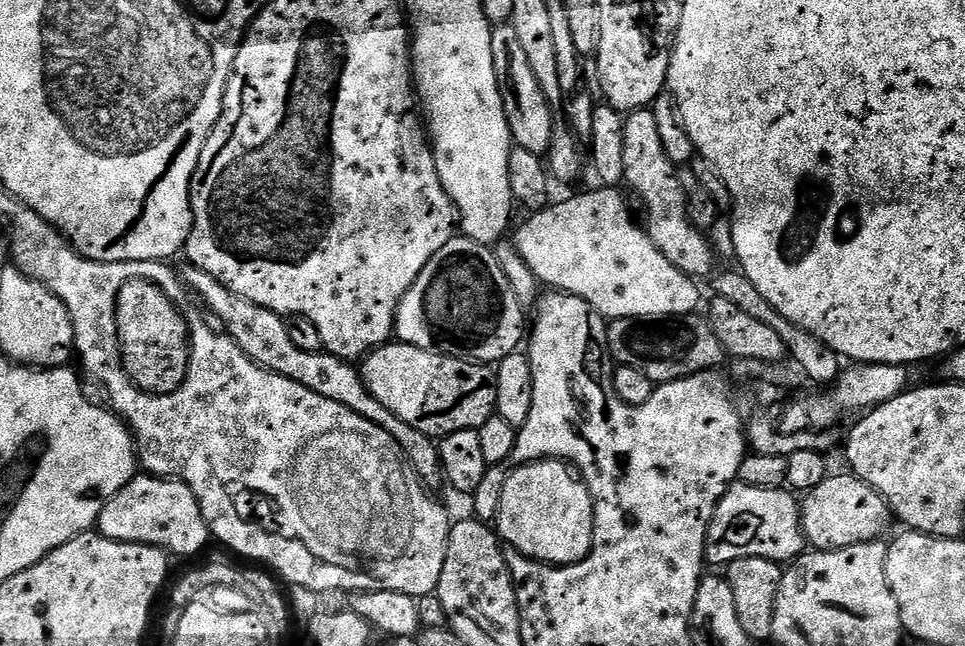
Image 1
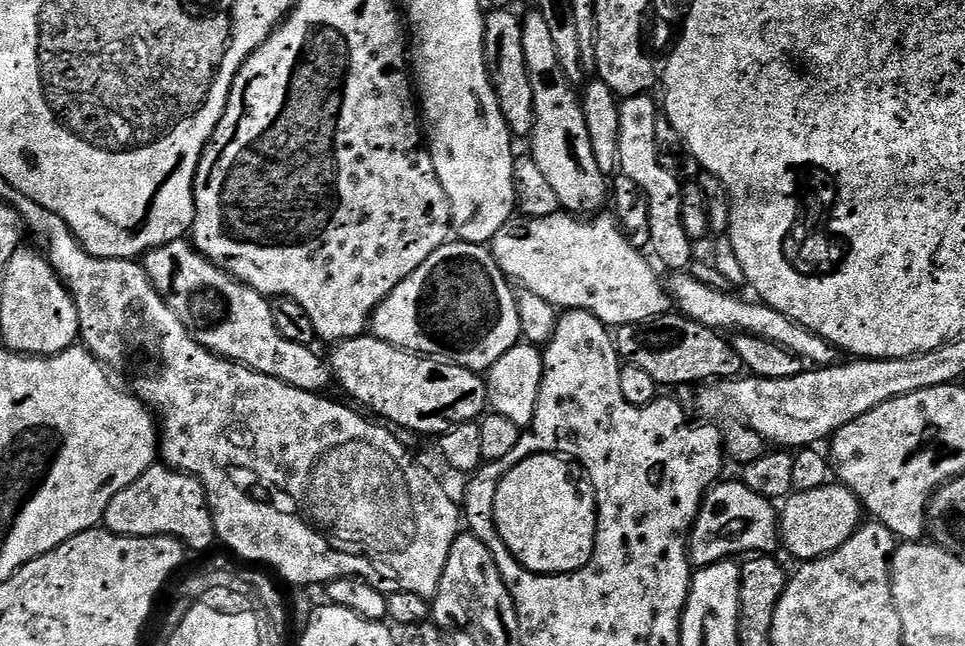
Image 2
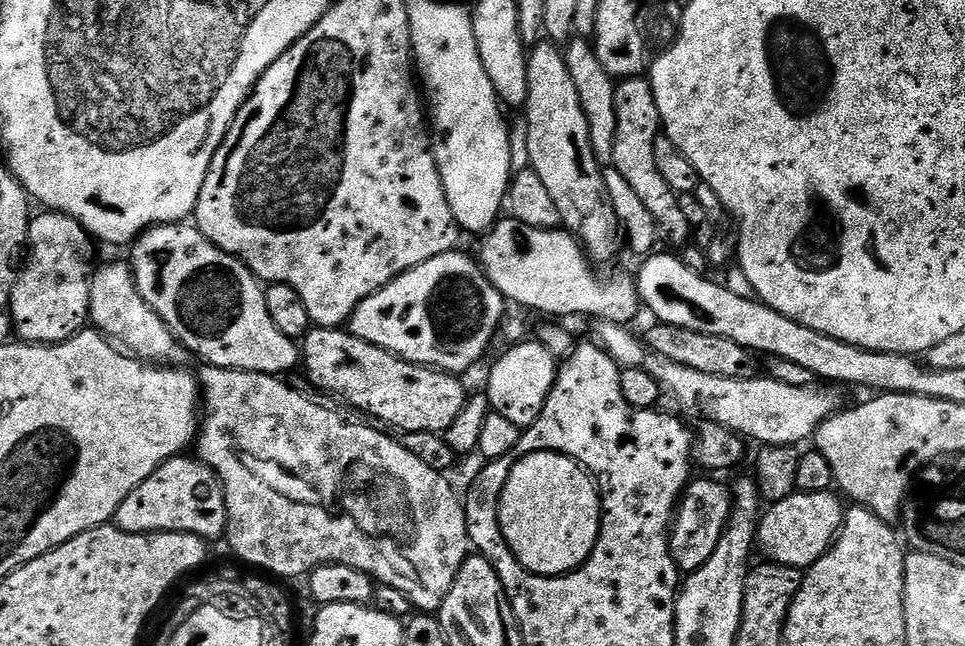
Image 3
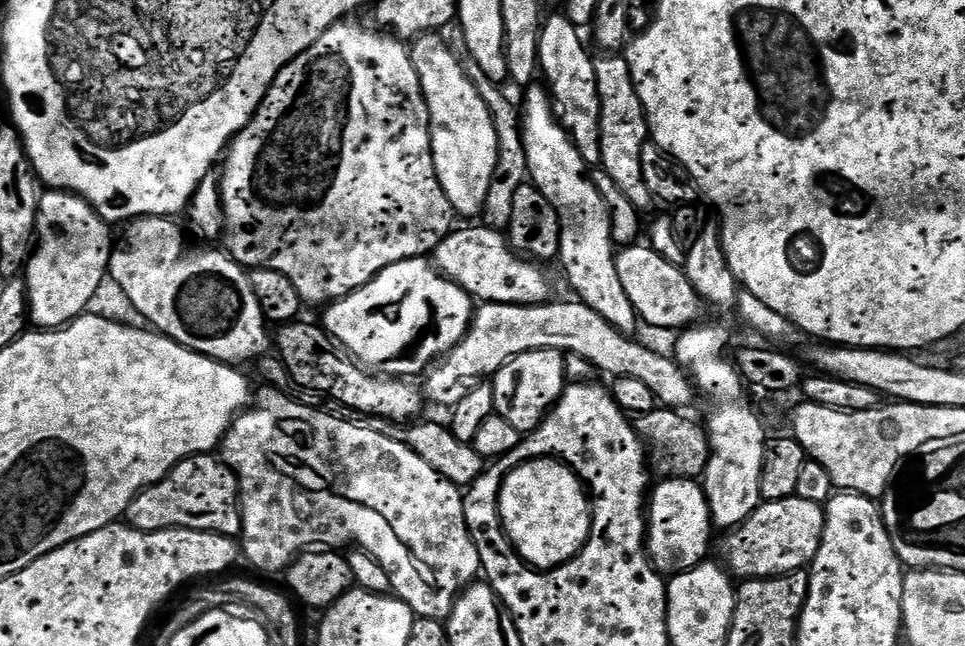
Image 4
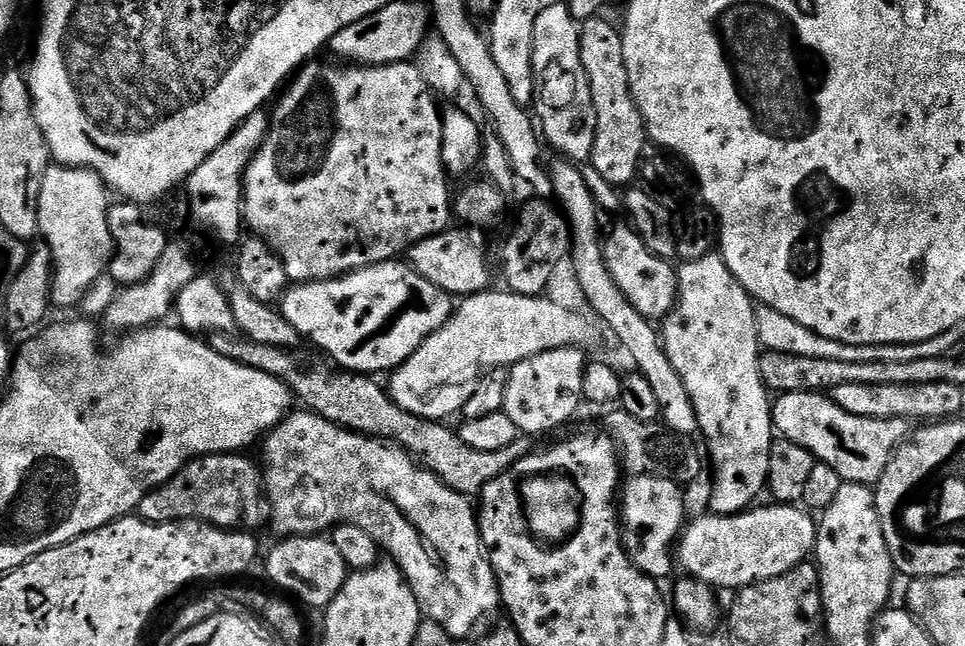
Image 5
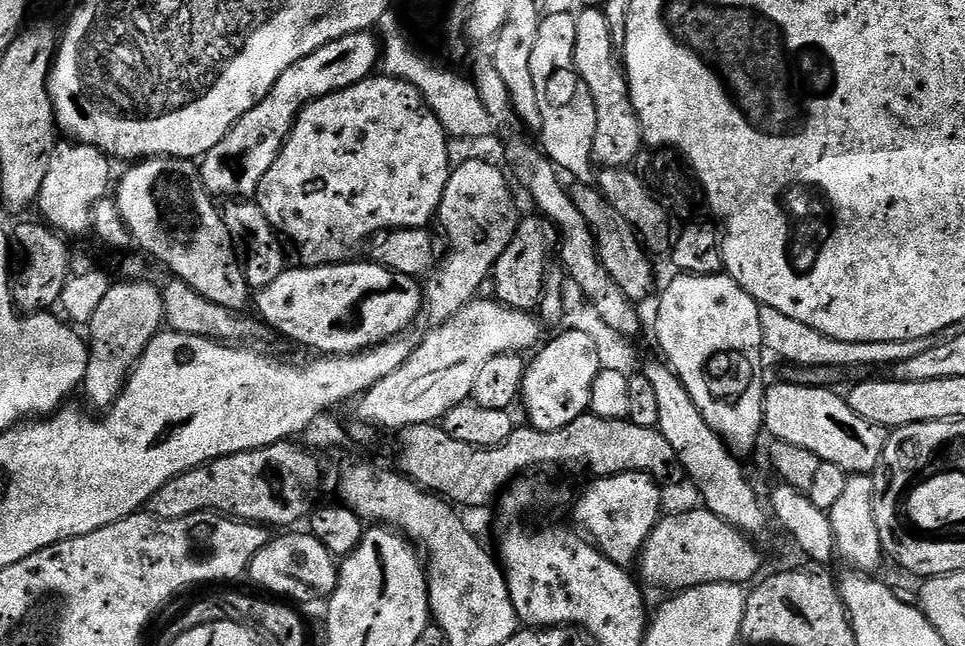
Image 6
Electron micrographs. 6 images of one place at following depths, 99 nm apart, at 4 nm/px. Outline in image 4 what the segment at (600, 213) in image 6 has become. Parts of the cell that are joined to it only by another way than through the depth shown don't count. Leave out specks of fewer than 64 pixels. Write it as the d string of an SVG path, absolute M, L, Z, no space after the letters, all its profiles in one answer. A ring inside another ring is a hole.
M628 246L616 257L618 278L626 290L626 298L634 306L637 317L652 328L684 330L695 325L700 316L702 297L688 280L688 273L679 264L671 264L652 247Z

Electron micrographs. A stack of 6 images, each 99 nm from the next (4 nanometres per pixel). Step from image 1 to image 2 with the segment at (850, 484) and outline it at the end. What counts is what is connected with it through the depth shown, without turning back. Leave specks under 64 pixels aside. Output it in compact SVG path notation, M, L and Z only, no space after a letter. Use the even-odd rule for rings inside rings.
M833 482L818 490L793 491L792 495L783 501L778 519L782 548L785 548L790 555L797 556L797 561L807 562L829 556L860 529L862 505L851 488Z

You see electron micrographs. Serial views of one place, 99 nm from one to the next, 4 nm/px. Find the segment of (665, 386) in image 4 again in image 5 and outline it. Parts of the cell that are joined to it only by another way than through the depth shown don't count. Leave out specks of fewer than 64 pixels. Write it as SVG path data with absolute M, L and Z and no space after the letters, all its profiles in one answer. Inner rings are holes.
M507 290L476 292L463 297L452 317L391 373L386 391L397 406L418 418L447 421L447 416L463 413L466 398L474 394L474 384L491 368L508 368L546 350L587 349L592 340L588 318L559 307L545 295L519 296Z

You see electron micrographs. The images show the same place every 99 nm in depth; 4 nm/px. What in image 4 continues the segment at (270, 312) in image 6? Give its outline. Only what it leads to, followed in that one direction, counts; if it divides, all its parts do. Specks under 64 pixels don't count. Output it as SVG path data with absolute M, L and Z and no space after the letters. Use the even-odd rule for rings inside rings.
M417 258L386 266L386 270L366 282L366 286L332 301L323 312L322 327L351 354L353 360L376 374L385 372L392 378L412 378L415 372L423 373L433 362L447 356L452 347L464 339L472 324L474 298L462 286L437 271L427 259Z

